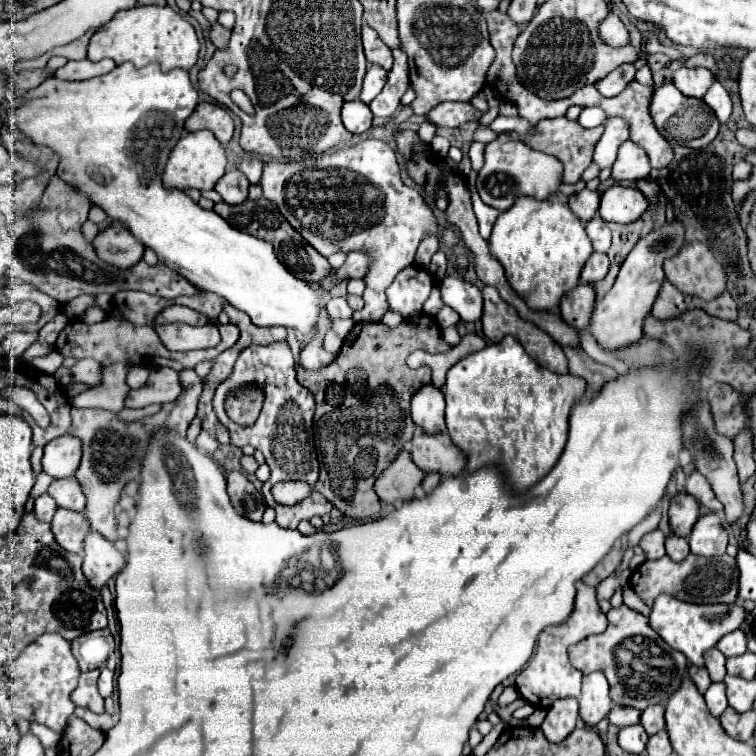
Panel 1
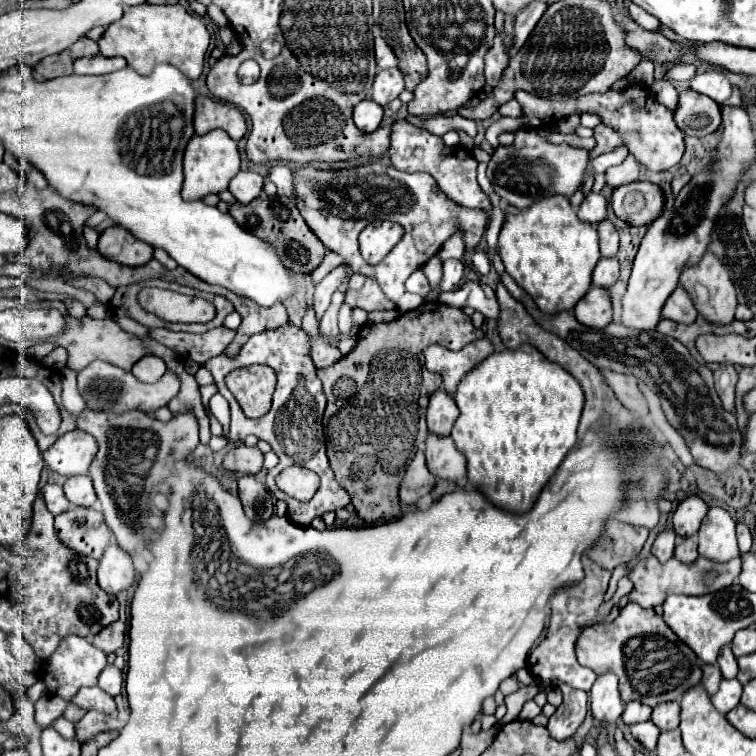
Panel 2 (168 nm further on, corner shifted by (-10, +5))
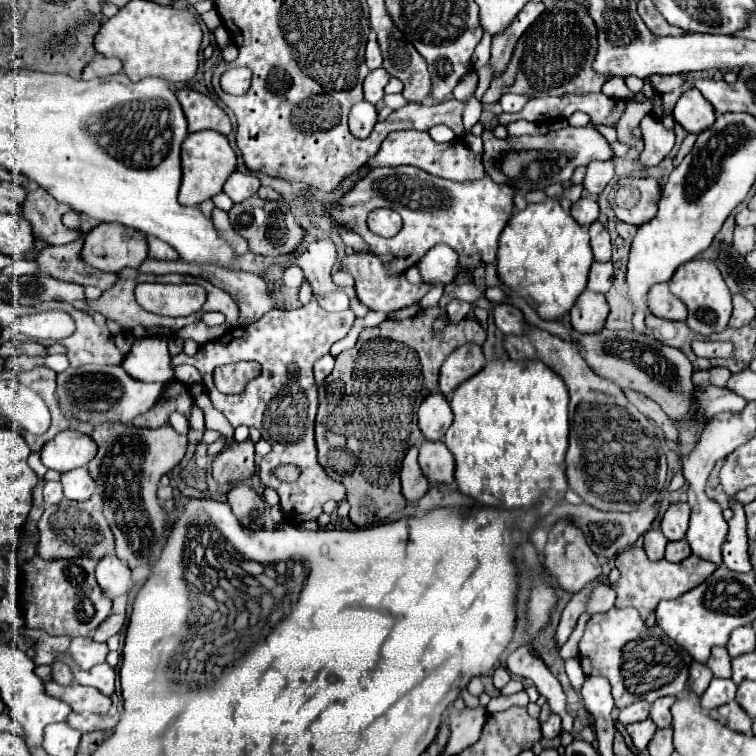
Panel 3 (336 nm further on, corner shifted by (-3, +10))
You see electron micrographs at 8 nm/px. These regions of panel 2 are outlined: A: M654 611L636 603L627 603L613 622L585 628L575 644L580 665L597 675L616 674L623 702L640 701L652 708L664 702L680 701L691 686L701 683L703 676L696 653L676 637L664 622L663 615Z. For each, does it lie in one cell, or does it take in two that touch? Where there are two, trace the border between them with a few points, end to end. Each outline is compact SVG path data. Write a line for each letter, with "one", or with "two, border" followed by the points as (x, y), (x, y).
A: one

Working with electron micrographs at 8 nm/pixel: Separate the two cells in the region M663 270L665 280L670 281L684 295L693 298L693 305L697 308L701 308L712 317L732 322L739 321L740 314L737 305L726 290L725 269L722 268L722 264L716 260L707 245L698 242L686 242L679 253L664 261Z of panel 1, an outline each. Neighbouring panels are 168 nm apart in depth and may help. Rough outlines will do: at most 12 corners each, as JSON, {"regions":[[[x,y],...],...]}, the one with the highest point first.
{"regions":[[[686,242],[664,261],[665,280],[703,302],[727,287],[707,245]],[[728,290],[710,302],[693,298],[708,315],[737,322],[737,305]]]}

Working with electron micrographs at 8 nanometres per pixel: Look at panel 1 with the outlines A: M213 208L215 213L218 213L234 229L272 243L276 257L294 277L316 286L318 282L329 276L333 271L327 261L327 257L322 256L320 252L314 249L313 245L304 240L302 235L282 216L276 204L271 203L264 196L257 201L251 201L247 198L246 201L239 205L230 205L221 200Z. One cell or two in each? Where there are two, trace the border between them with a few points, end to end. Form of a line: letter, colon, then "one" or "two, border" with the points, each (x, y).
A: one

